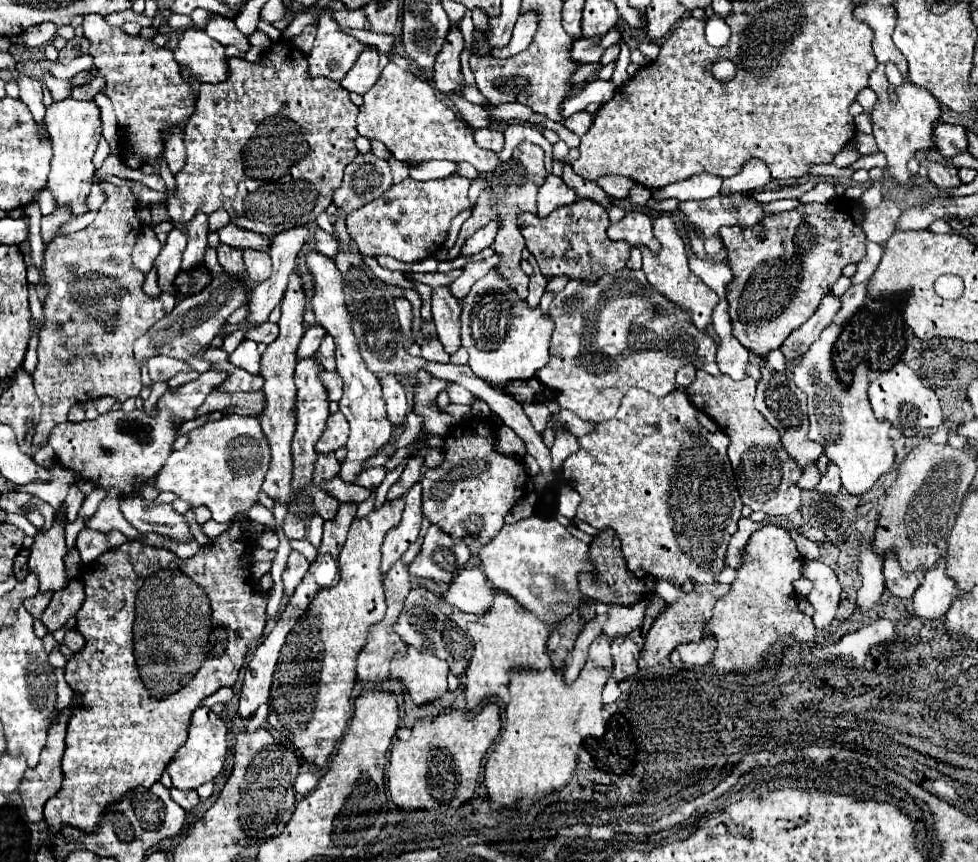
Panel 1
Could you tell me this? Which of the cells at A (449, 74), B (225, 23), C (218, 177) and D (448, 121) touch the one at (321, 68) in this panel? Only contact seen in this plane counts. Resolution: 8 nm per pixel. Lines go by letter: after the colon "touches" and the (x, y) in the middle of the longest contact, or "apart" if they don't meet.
A: apart
B: apart
C: touches (319, 76)
D: apart

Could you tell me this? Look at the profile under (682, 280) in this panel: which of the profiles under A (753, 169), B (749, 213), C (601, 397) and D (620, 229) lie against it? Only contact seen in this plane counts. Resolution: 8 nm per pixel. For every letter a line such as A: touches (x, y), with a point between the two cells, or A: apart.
A: apart
B: touches (686, 243)
C: touches (671, 300)
D: touches (654, 237)

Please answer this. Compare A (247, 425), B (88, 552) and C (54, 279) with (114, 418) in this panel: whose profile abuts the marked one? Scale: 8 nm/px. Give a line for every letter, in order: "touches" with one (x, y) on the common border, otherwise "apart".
A: touches (163, 464)
B: touches (96, 530)
C: touches (52, 428)

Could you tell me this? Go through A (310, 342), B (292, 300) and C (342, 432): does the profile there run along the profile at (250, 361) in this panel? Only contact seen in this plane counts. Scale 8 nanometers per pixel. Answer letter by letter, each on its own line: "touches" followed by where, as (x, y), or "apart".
A: apart
B: touches (259, 363)
C: apart

